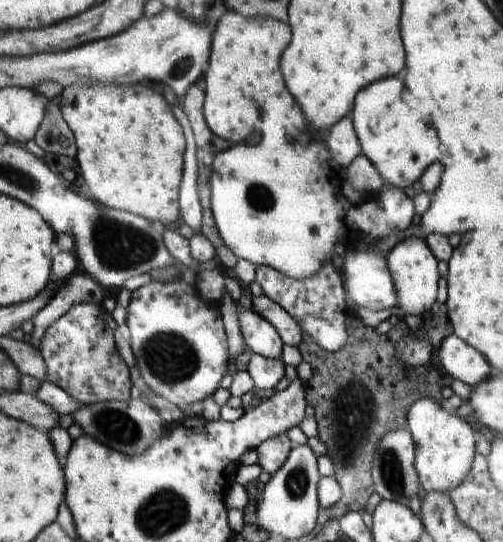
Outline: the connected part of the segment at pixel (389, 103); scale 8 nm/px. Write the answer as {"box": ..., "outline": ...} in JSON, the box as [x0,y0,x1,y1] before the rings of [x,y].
{"box":[351,78,441,191],"outline":[[[385,78],[385,82],[377,81],[367,90],[361,89],[355,98],[355,106],[351,114],[354,129],[364,155],[372,162],[372,167],[383,178],[385,184],[409,191],[411,184],[415,184],[423,170],[431,166],[435,160],[441,160],[441,144],[431,120],[425,120],[419,109],[418,100],[409,92],[401,78]]]}

